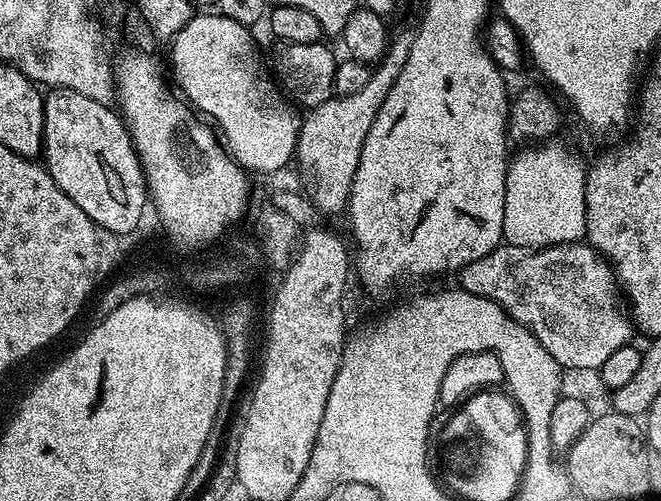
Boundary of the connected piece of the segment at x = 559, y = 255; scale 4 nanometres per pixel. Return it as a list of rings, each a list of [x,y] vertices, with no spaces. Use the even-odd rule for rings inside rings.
[[[501,242],[490,254],[462,266],[458,273],[459,287],[470,294],[478,294],[490,298],[514,322],[526,326],[542,346],[546,346],[546,354],[560,364],[561,369],[592,368],[599,370],[602,362],[614,354],[614,350],[622,350],[622,346],[633,343],[634,325],[616,301],[618,288],[614,283],[614,273],[607,260],[587,242],[550,245],[544,248],[519,248]]]

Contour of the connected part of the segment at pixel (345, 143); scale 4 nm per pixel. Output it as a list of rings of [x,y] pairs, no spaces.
[[[412,30],[400,32],[397,36],[395,33],[389,39],[384,56],[369,73],[365,86],[350,95],[333,95],[326,102],[309,109],[301,119],[294,160],[305,193],[321,215],[341,215],[345,211],[365,138],[394,82],[398,82],[398,74],[402,74],[406,58],[410,58],[410,46],[414,46],[415,37]]]

